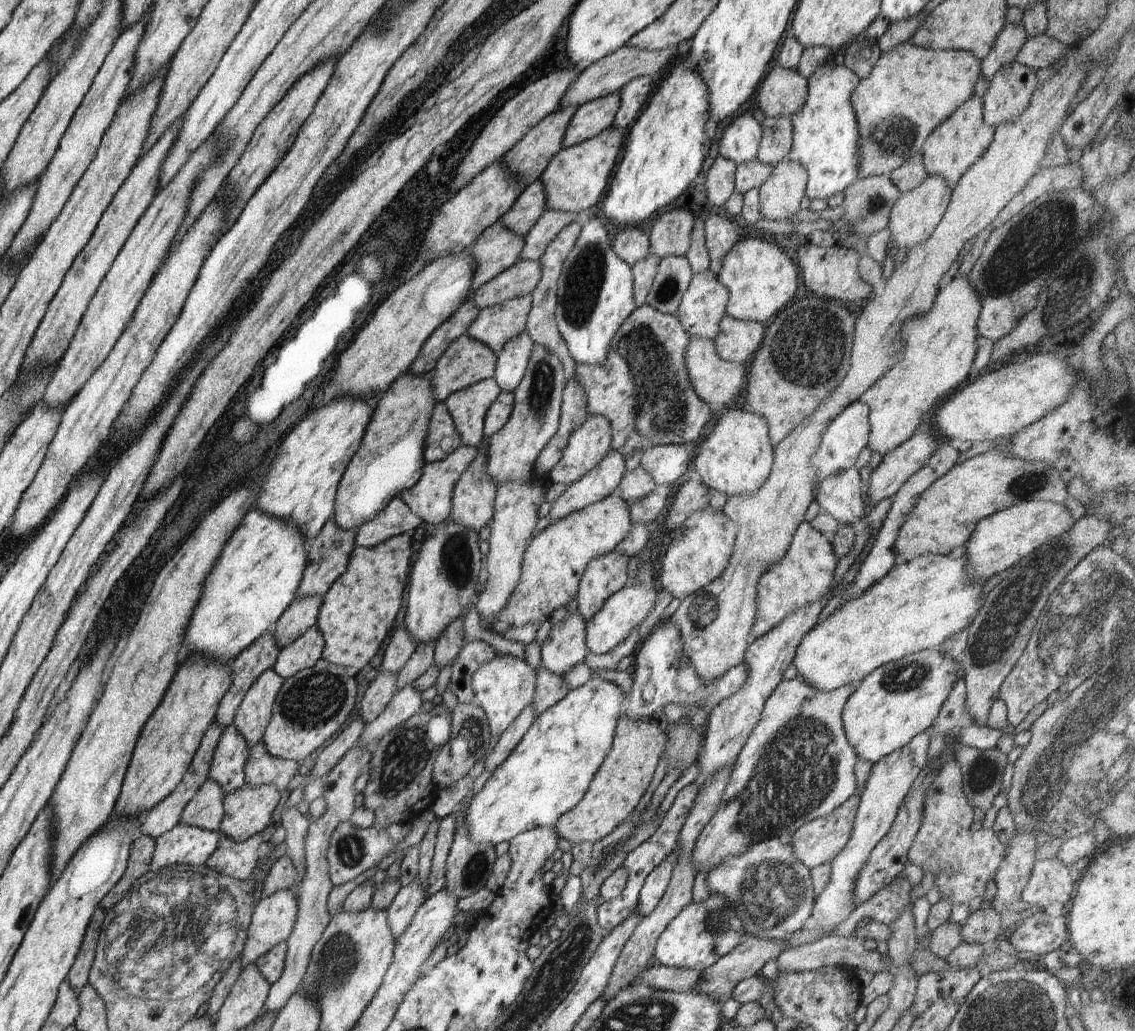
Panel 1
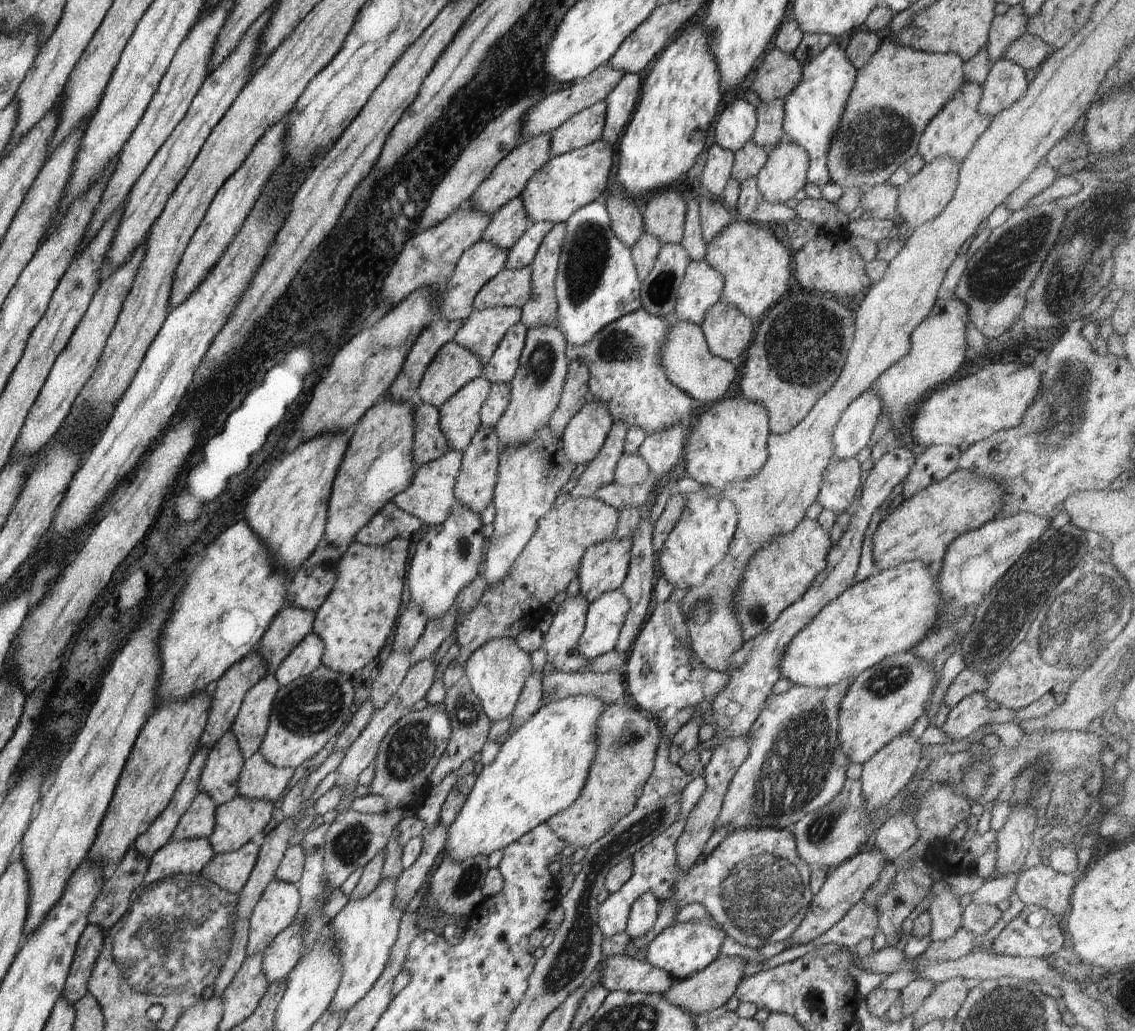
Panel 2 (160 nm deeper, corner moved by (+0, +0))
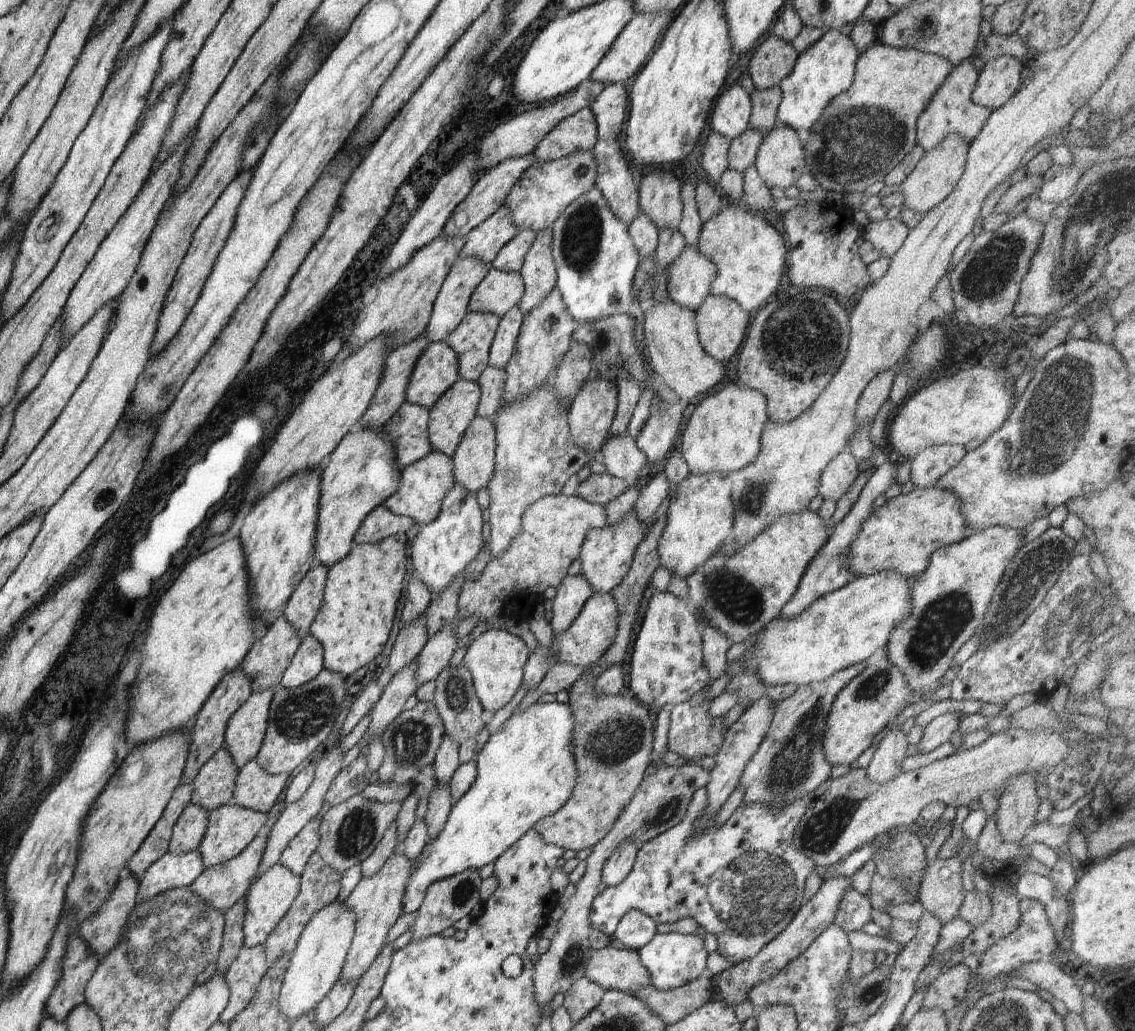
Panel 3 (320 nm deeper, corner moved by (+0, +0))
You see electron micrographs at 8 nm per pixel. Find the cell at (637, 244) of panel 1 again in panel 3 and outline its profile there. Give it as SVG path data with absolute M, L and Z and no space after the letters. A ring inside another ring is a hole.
M608 83L602 94L595 98L590 106L592 114L597 121L597 142L594 146L594 160L598 176L596 176L595 188L600 190L606 200L612 214L627 227L634 222L634 218L641 212L639 207L639 191L632 177L629 163L624 160L621 137L622 124L626 120L626 106L628 106L628 92L623 83Z

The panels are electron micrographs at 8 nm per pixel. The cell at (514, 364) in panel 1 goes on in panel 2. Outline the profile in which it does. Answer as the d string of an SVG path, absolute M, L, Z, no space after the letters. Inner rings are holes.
M518 322L508 330L490 361L485 365L485 378L491 384L510 385L526 342L527 329Z

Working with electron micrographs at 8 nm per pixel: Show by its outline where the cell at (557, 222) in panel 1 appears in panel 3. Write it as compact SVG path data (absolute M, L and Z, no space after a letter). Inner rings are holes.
M534 230L520 231L498 252L498 256L491 263L493 269L503 272L519 272L535 239L536 232Z

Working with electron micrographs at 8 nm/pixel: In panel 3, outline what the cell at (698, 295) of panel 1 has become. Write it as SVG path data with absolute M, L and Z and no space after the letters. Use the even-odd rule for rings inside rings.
M686 245L682 254L667 266L669 298L680 306L694 311L710 294L710 285L717 266L696 247Z

